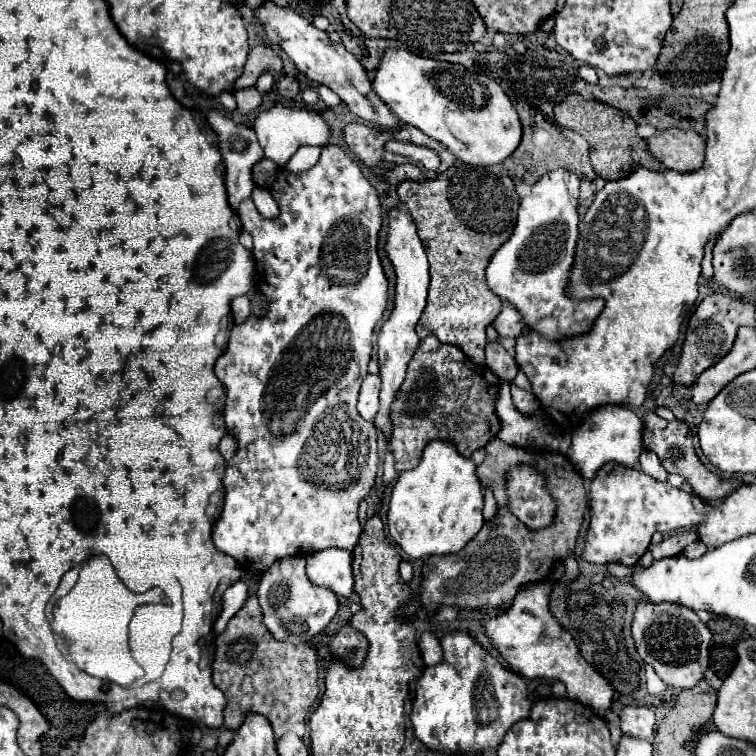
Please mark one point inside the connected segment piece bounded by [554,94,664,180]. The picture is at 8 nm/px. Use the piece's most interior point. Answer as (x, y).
(615, 149)

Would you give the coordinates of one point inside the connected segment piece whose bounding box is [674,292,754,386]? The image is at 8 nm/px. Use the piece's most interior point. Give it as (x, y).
(711, 331)

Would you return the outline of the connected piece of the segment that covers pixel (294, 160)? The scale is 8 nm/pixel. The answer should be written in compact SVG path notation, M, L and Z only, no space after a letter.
M302 146L302 148L298 148L296 154L290 158L290 162L286 164L286 168L288 168L290 172L310 170L310 168L318 162L320 152L322 152L320 146Z

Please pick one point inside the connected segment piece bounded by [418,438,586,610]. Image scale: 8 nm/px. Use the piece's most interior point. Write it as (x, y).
(504, 555)

